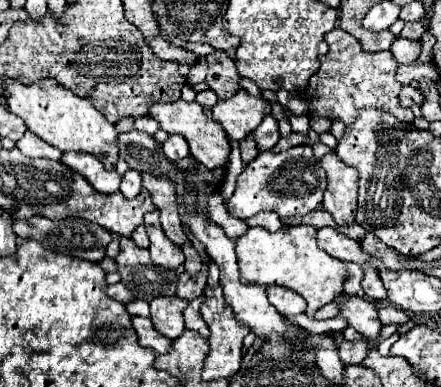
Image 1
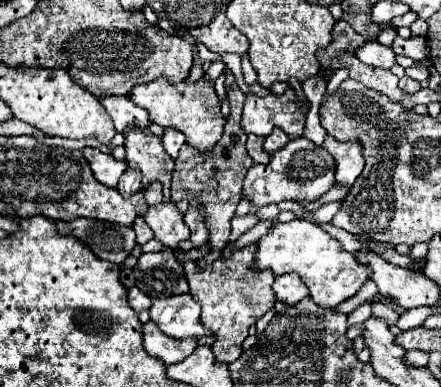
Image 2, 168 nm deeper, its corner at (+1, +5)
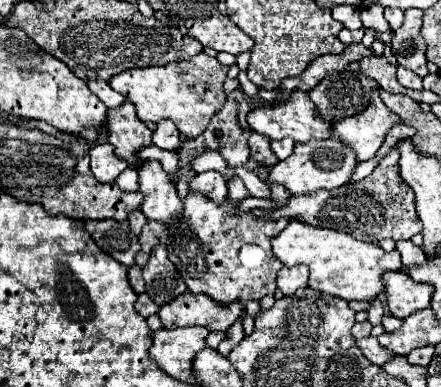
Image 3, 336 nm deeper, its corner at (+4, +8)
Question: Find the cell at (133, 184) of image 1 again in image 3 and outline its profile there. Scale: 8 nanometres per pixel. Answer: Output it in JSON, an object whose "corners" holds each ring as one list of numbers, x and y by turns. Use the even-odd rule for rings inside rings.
{"corners":[[127,168,119,174,117,178,117,186,125,192,135,192,139,190,139,176,137,176,137,170,135,168]]}

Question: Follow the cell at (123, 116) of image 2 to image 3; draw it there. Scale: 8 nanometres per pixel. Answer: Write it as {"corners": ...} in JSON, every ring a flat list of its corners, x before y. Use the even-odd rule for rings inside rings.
{"corners":[[93,80,93,82,89,82,89,88,91,88,91,92,93,92,95,96,99,96,99,100,101,100,107,108,115,108,115,106,123,104,123,100,125,100,123,94,115,92,107,82]]}

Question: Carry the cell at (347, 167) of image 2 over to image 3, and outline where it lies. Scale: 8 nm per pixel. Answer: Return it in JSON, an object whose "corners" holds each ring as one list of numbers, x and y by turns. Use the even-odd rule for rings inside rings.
{"corners":[[377,86,371,92,371,102,367,104,367,108,351,118,339,120,331,136,351,144,351,148,355,148,355,152,359,154,359,162,363,162,377,154,387,130,391,130,399,122,399,116,381,102]]}

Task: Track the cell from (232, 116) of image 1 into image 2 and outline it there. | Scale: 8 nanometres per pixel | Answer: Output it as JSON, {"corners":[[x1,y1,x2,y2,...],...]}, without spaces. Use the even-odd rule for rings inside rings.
{"corners":[[286,89,284,95,268,95,258,97,254,93,246,95,244,111,242,111,242,129,254,135,270,135,274,127,280,127,288,133,290,139,300,137,304,131,306,105,296,101,294,89]]}

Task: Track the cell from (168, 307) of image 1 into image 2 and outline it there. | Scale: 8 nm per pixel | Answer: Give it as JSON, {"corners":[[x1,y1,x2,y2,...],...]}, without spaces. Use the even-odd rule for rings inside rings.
{"corners":[[190,293,154,299,150,307,150,319,174,339,210,335,210,331,200,323,200,305]]}

